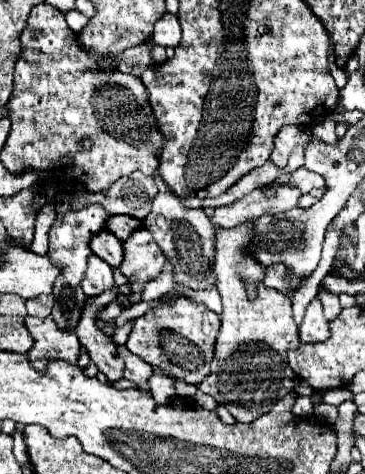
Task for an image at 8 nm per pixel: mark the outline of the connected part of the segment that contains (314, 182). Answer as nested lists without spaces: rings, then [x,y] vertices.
[[[302,166],[302,168],[298,168],[292,174],[290,184],[298,186],[302,192],[310,192],[312,188],[324,188],[326,180],[324,180],[324,176],[320,176],[320,174],[316,174],[316,172],[312,172],[312,170],[308,170],[308,168]]]

